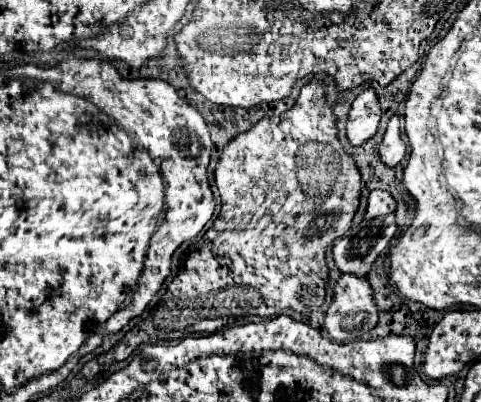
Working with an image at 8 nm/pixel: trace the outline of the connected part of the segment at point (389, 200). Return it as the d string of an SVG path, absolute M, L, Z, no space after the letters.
M373 190L369 194L369 202L367 202L367 212L363 216L363 220L371 220L375 216L385 216L395 212L395 198L385 192L385 190Z

